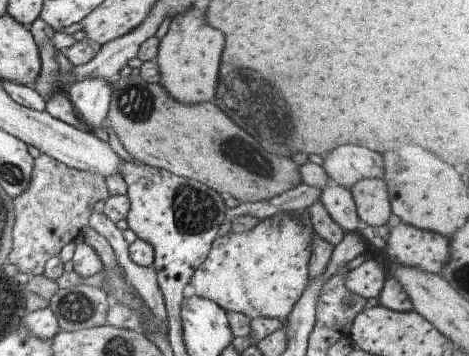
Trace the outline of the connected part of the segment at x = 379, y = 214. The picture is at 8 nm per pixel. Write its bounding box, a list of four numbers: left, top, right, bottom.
[349,179,392,226]

